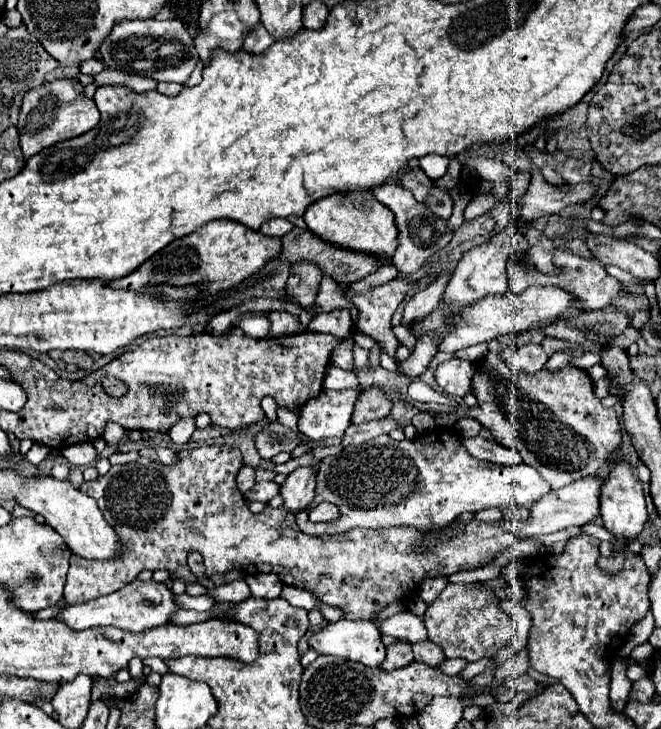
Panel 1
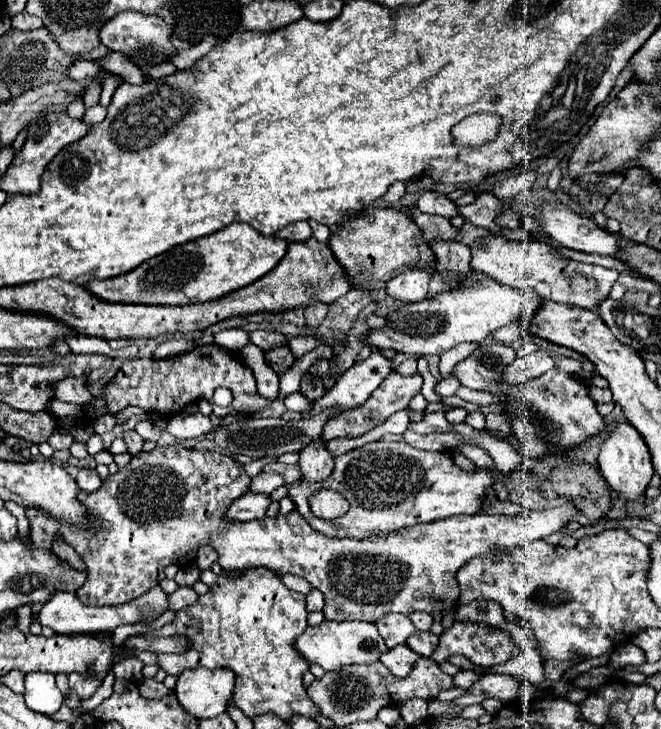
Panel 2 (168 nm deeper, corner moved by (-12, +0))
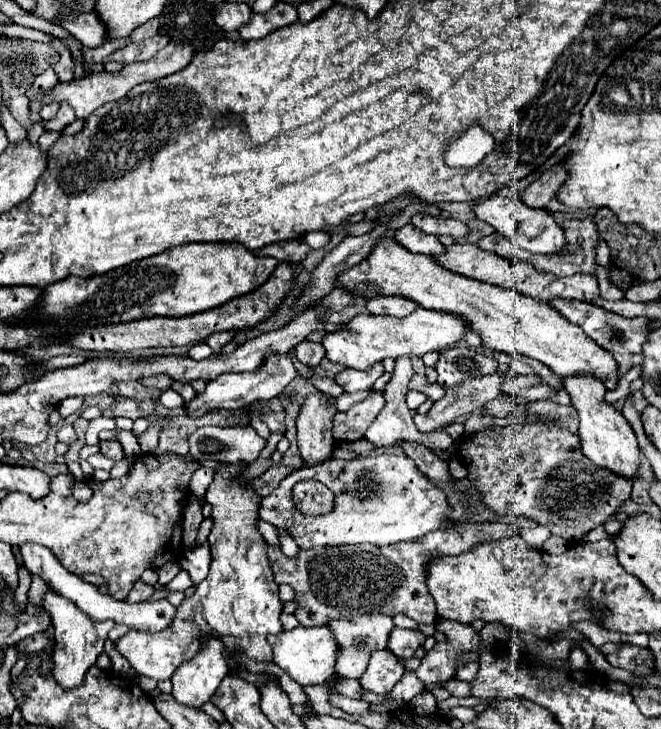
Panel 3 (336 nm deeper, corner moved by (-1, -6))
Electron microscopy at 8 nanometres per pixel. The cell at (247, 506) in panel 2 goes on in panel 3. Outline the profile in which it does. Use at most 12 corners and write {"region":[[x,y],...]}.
{"region":[[209,544],[185,552],[179,560],[193,584],[209,570]]}

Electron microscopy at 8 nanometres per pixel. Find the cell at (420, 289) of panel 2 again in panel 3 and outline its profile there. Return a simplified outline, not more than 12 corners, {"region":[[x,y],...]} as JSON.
{"region":[[397,296],[367,300],[371,314],[405,318],[417,304]]}

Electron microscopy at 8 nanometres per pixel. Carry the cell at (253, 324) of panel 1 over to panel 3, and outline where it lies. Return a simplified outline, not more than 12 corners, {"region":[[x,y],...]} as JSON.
{"region":[[205,342],[195,344],[189,350],[193,360],[203,360],[213,354]]}

